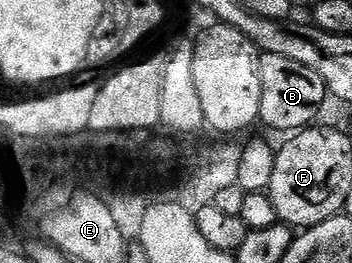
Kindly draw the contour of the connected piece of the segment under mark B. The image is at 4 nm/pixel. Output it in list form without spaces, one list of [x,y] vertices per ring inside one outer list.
[[[262,54],[259,57],[261,70],[261,110],[259,120],[267,128],[275,132],[294,134],[316,123],[315,115],[329,100],[327,83],[317,70],[309,70],[309,66],[301,66],[301,62],[292,62],[278,54]]]

